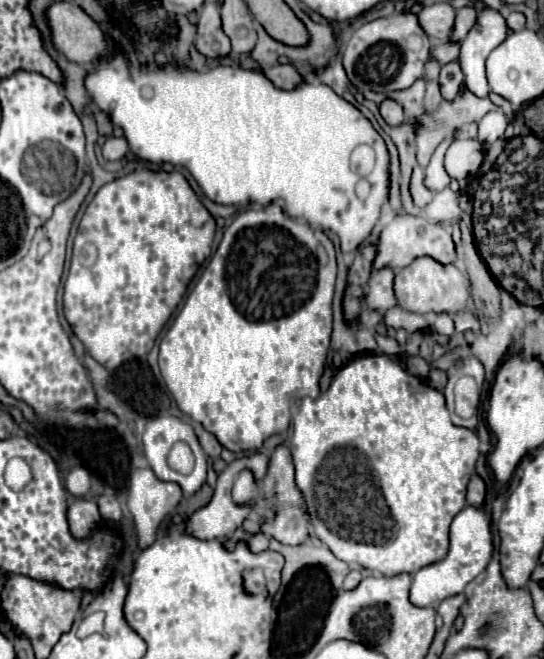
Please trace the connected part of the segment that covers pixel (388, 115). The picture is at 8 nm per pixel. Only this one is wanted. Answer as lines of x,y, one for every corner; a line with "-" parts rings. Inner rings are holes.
386,98
386,100
382,100
380,102
380,114
382,114
382,118
386,120
386,124
390,124
390,126
398,126
398,124
402,124
404,122
404,110
402,110
402,106
396,102
396,100
392,100
392,98

